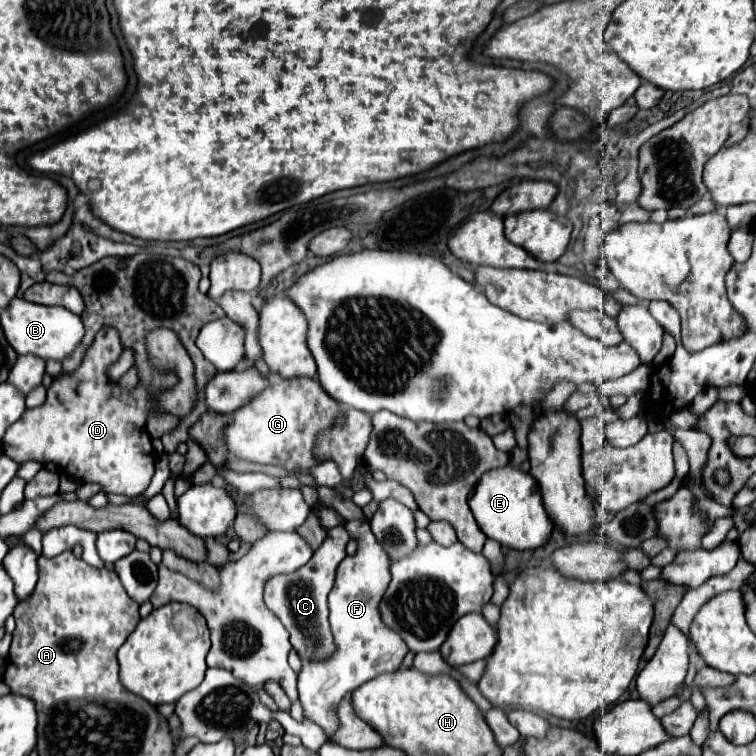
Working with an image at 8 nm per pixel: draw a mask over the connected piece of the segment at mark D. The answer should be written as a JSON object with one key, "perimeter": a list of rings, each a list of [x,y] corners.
{"perimeter":[[[100,329],[84,355],[80,369],[76,369],[76,373],[54,377],[44,405],[26,409],[24,417],[8,427],[2,437],[4,455],[16,463],[54,463],[82,483],[98,483],[104,493],[144,493],[156,463],[152,439],[146,431],[146,419],[150,413],[186,417],[196,407],[196,383],[194,373],[188,371],[186,375],[178,375],[178,383],[172,389],[152,391],[142,383],[134,389],[124,389],[108,377],[108,369],[118,361],[120,353],[122,345],[116,329]]]}

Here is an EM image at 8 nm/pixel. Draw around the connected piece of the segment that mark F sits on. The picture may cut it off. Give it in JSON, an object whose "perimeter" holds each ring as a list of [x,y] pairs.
{"perimeter":[[[348,521],[346,529],[350,537],[358,541],[358,551],[340,563],[334,589],[328,597],[330,625],[338,649],[326,661],[306,661],[298,675],[298,695],[304,707],[304,717],[320,725],[328,737],[336,731],[338,725],[334,705],[364,681],[370,681],[380,673],[392,673],[392,669],[400,669],[402,659],[408,653],[404,639],[382,623],[378,609],[380,597],[384,595],[384,589],[390,581],[390,559],[376,543],[376,537],[372,537],[368,523]]]}

